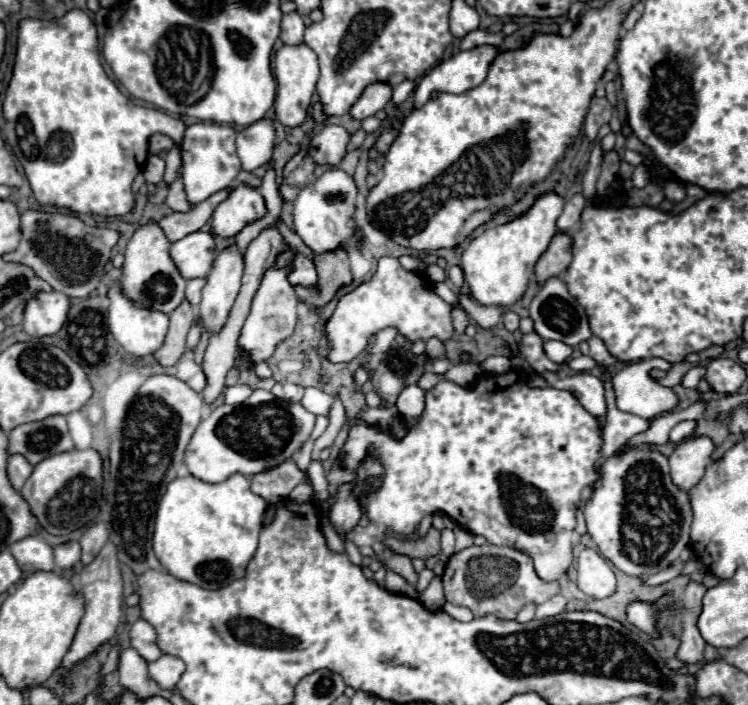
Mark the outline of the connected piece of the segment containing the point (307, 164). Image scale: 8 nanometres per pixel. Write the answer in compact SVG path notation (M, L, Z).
M299 152L293 160L289 160L289 164L285 166L285 180L281 186L281 196L285 200L295 200L299 190L309 182L309 174L313 172L315 164L309 160L309 156L303 152Z

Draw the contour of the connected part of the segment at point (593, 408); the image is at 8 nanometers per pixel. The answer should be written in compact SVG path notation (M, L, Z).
M581 372L581 374L575 374L575 376L569 376L569 378L563 378L563 380L555 380L551 382L555 388L559 390L567 390L571 392L579 402L581 406L597 418L599 422L599 428L605 426L605 418L607 418L607 400L605 400L605 388L603 388L603 382L587 372Z

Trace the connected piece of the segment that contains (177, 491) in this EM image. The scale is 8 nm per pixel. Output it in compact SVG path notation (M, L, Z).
M233 474L225 482L209 484L197 480L193 476L175 478L169 482L155 518L155 532L153 532L153 550L165 570L175 576L177 580L185 580L203 588L223 588L231 580L243 576L247 562L253 558L257 550L259 530L263 526L265 514L265 500L249 490L249 480L243 474Z

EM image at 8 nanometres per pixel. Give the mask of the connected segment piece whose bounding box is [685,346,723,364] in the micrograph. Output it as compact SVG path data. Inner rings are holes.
M709 346L709 348L705 348L705 350L697 352L697 354L689 354L685 360L693 362L693 364L705 364L705 362L709 362L709 360L713 360L713 358L717 358L721 354L723 354L723 346Z

